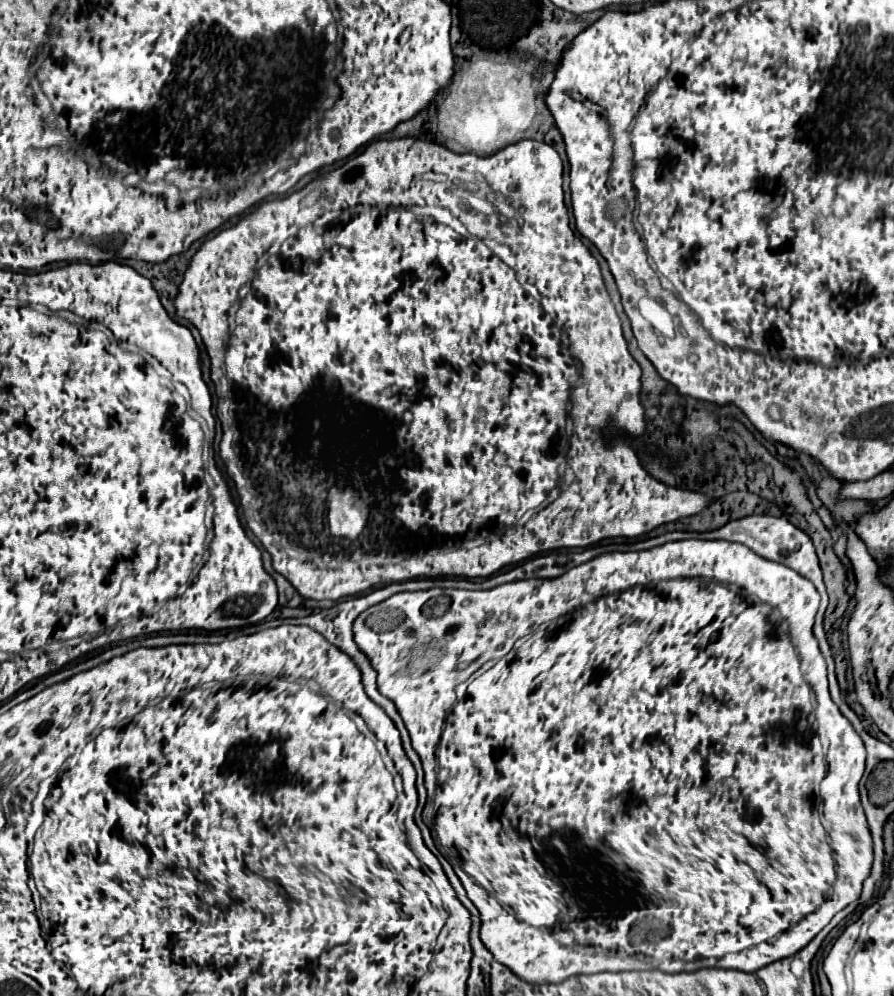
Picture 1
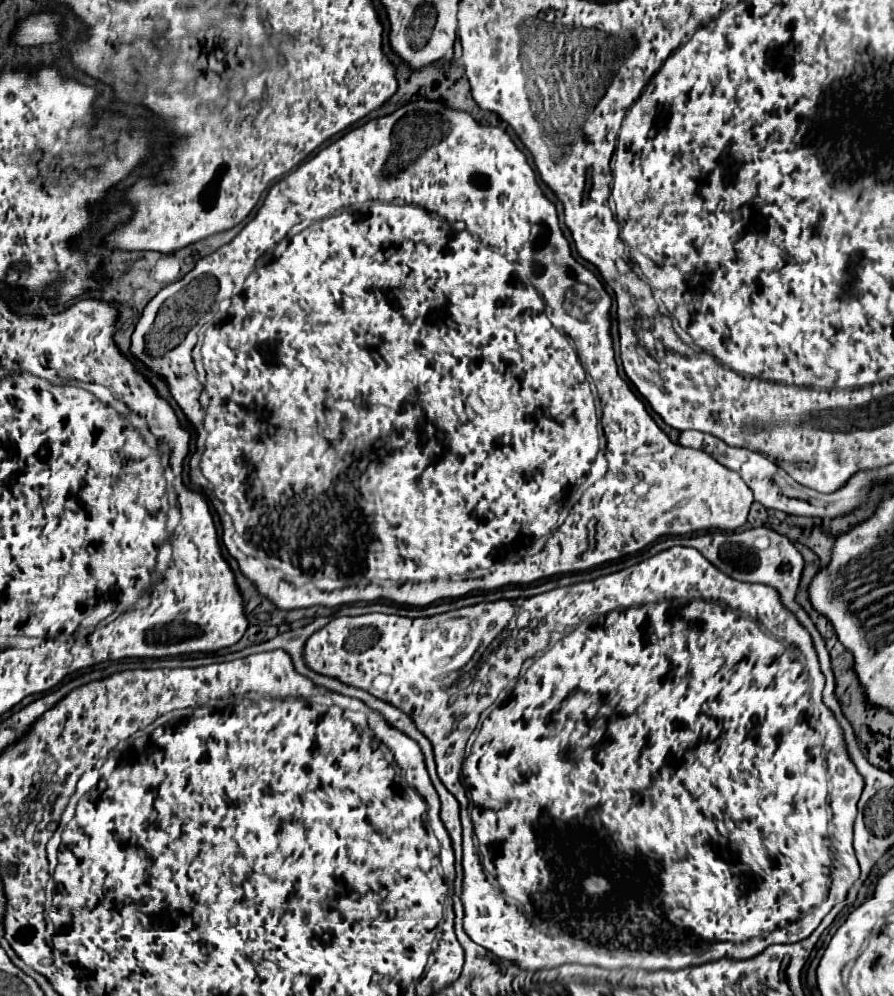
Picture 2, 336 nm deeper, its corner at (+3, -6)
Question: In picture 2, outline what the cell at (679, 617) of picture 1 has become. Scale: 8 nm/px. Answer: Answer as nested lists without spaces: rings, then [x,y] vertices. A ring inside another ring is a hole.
[[[674,546],[674,548],[668,548],[668,550],[662,550],[662,552],[658,552],[658,554],[656,554],[656,556],[652,556],[652,558],[648,558],[648,560],[644,560],[644,562],[640,562],[640,564],[636,564],[636,566],[630,566],[630,568],[624,568],[624,570],[620,570],[620,572],[614,572],[614,574],[608,574],[608,576],[600,576],[600,578],[596,578],[596,580],[590,580],[590,582],[580,582],[580,584],[572,584],[572,586],[564,586],[564,588],[556,588],[556,590],[552,590],[552,592],[544,592],[544,594],[538,594],[538,596],[532,596],[532,598],[518,598],[518,600],[496,600],[496,602],[482,602],[482,604],[474,604],[474,606],[466,606],[466,608],[460,608],[460,610],[452,610],[452,612],[444,612],[444,614],[436,614],[436,616],[430,616],[430,618],[404,618],[404,616],[386,616],[386,614],[364,614],[364,616],[338,616],[338,618],[334,618],[334,620],[332,620],[332,622],[328,622],[328,624],[326,624],[326,626],[324,626],[324,628],[320,628],[320,630],[318,630],[318,632],[314,632],[314,634],[312,634],[312,636],[310,636],[310,638],[308,638],[308,640],[306,640],[306,644],[304,644],[304,656],[302,656],[302,658],[304,658],[304,664],[306,664],[306,666],[308,666],[308,668],[310,668],[310,670],[314,670],[314,672],[318,672],[318,674],[322,674],[322,676],[330,676],[330,678],[336,678],[336,680],[340,680],[340,682],[342,682],[342,684],[348,684],[348,686],[356,686],[356,688],[360,688],[360,690],[364,690],[364,692],[368,692],[368,694],[372,694],[372,696],[374,696],[374,698],[380,698],[380,700],[384,700],[384,702],[388,702],[388,704],[392,704],[392,706],[394,706],[394,708],[398,708],[398,710],[402,710],[402,712],[404,712],[404,714],[408,714],[408,716],[410,716],[410,718],[412,718],[412,720],[414,720],[414,724],[416,724],[416,728],[418,728],[418,730],[420,730],[420,732],[422,732],[422,734],[424,734],[424,736],[426,736],[426,738],[428,738],[428,740],[430,740],[430,742],[432,742],[432,746],[434,746],[434,756],[436,756],[436,766],[438,766],[438,776],[440,776],[440,778],[442,778],[442,782],[444,782],[444,786],[446,786],[446,788],[448,788],[448,790],[450,790],[450,792],[452,792],[452,794],[454,794],[454,796],[456,796],[456,800],[458,800],[458,802],[460,802],[460,806],[462,806],[462,814],[460,814],[460,816],[462,816],[462,828],[464,828],[464,862],[462,862],[462,864],[464,864],[464,890],[462,890],[462,902],[464,902],[464,930],[466,930],[466,934],[468,934],[468,936],[470,936],[470,938],[472,938],[472,940],[474,940],[474,942],[476,942],[476,944],[480,944],[480,946],[484,946],[484,948],[486,948],[486,950],[490,950],[490,952],[492,952],[492,954],[496,954],[496,956],[500,956],[500,958],[504,958],[504,960],[512,960],[512,962],[516,962],[516,964],[518,964],[518,966],[522,966],[522,968],[524,968],[524,970],[540,970],[540,968],[544,968],[544,966],[560,966],[560,964],[572,964],[572,962],[576,962],[576,964],[596,964],[596,966],[602,966],[602,968],[610,968],[610,970],[614,970],[614,968],[646,968],[646,970],[662,970],[662,968],[666,968],[666,970],[676,970],[676,968],[688,968],[688,966],[696,966],[696,964],[706,964],[706,962],[710,962],[710,960],[720,960],[720,958],[724,958],[724,956],[728,956],[728,958],[738,958],[738,960],[746,960],[746,958],[752,958],[752,956],[756,956],[756,954],[760,954],[760,952],[762,952],[762,950],[764,950],[764,948],[766,948],[766,946],[770,946],[770,944],[790,944],[790,942],[800,942],[800,940],[804,940],[804,938],[808,938],[808,936],[810,936],[810,934],[812,934],[812,932],[814,932],[814,930],[816,930],[816,928],[818,928],[818,924],[820,924],[820,922],[822,922],[822,918],[824,918],[824,916],[826,916],[826,914],[828,914],[828,912],[830,912],[830,910],[832,910],[832,906],[834,906],[834,904],[838,904],[838,902],[842,902],[842,900],[844,900],[844,898],[846,898],[846,894],[848,894],[848,890],[850,890],[850,886],[852,886],[852,884],[854,884],[854,882],[856,882],[856,880],[858,880],[858,876],[860,876],[860,866],[858,866],[858,860],[856,860],[856,856],[854,856],[854,848],[852,848],[852,834],[854,834],[854,830],[853,830],[853,826],[854,826],[854,820],[856,820],[856,814],[858,814],[858,806],[856,806],[856,804],[858,804],[858,800],[860,800],[860,794],[862,794],[862,788],[864,788],[864,780],[862,780],[862,778],[860,778],[860,774],[856,774],[856,768],[854,768],[854,766],[852,766],[852,762],[848,762],[848,752],[846,752],[846,750],[844,750],[844,736],[842,736],[842,734],[840,734],[840,726],[838,726],[838,722],[836,722],[836,720],[834,720],[834,714],[832,714],[832,712],[831,712],[831,710],[830,710],[830,709],[829,709],[829,708],[828,708],[828,707],[827,707],[827,706],[826,706],[826,705],[825,705],[825,704],[824,704],[824,702],[823,702],[823,700],[822,700],[822,693],[823,693],[823,689],[824,689],[824,686],[825,686],[825,677],[824,677],[824,675],[823,675],[823,674],[822,674],[822,672],[821,672],[821,670],[820,670],[820,665],[819,665],[819,661],[818,661],[818,657],[817,657],[817,653],[816,653],[816,650],[814,650],[814,646],[812,646],[812,638],[810,638],[810,634],[808,634],[808,632],[806,632],[806,630],[804,630],[804,628],[802,628],[802,626],[800,626],[800,624],[798,624],[798,622],[796,622],[796,620],[794,620],[794,618],[792,618],[792,614],[788,614],[788,610],[784,610],[784,606],[780,606],[780,598],[776,598],[776,590],[772,590],[772,588],[770,588],[770,586],[764,586],[764,584],[748,584],[748,582],[740,582],[740,580],[734,580],[734,578],[728,578],[728,576],[726,576],[726,574],[724,574],[724,572],[720,572],[720,570],[718,570],[718,568],[716,568],[716,566],[712,566],[712,564],[710,564],[710,562],[708,562],[708,560],[706,560],[706,558],[704,558],[704,556],[702,556],[702,554],[700,554],[700,552],[696,552],[696,550],[692,550],[692,548],[684,548],[684,546]],[[526,610],[528,610],[528,612],[526,612]],[[516,614],[518,614],[518,616],[516,616]],[[508,622],[510,622],[510,624],[508,624]],[[552,632],[562,632],[562,634],[566,634],[566,636],[564,636],[564,638],[562,638],[562,640],[560,640],[560,642],[556,642],[556,644],[554,644],[554,646],[552,646],[552,648],[548,648],[548,650],[546,650],[546,646],[548,646],[548,642],[550,642],[550,634],[552,634]],[[480,646],[486,646],[486,648],[480,648]],[[478,648],[480,648],[480,650],[482,650],[482,654],[480,654],[480,650],[478,650]],[[476,650],[478,650],[478,664],[476,664],[476,666],[474,666],[474,670],[476,670],[476,672],[474,672],[474,680],[476,680],[476,684],[478,684],[478,686],[476,686],[476,694],[474,694],[474,696],[470,696],[470,694],[468,694],[468,708],[474,708],[474,714],[478,714],[478,712],[482,712],[482,710],[484,710],[484,708],[486,708],[486,706],[488,706],[488,704],[492,704],[492,702],[494,702],[494,700],[496,700],[496,696],[498,696],[498,694],[500,694],[500,692],[502,692],[502,690],[504,690],[504,688],[506,688],[506,684],[508,684],[508,682],[512,682],[512,680],[516,680],[516,678],[518,678],[518,674],[520,674],[520,668],[522,668],[522,664],[524,664],[524,662],[526,662],[526,660],[528,660],[528,658],[532,658],[532,656],[534,656],[534,654],[536,654],[536,652],[540,652],[540,650],[546,650],[546,652],[544,652],[544,654],[542,654],[542,656],[540,656],[540,660],[536,660],[536,662],[534,662],[534,664],[532,664],[532,666],[530,666],[530,668],[528,668],[528,672],[526,672],[526,674],[524,674],[524,676],[522,676],[522,678],[518,678],[518,682],[516,682],[516,686],[514,686],[514,690],[512,690],[512,694],[510,694],[510,698],[508,698],[508,702],[506,702],[506,704],[504,704],[504,706],[500,706],[500,708],[496,708],[496,710],[494,710],[494,712],[492,712],[492,716],[490,716],[490,718],[488,718],[488,722],[484,722],[484,724],[482,724],[482,728],[480,728],[480,732],[478,732],[478,738],[476,738],[476,746],[474,746],[474,752],[470,752],[470,756],[466,756],[466,758],[464,758],[464,748],[466,748],[466,740],[468,740],[468,736],[470,736],[470,734],[472,734],[472,730],[474,730],[474,726],[476,726],[476,724],[456,724],[456,722],[478,722],[478,716],[468,716],[468,712],[440,712],[440,692],[442,692],[442,690],[440,690],[440,688],[444,688],[444,686],[448,686],[448,684],[450,684],[450,682],[452,682],[452,680],[456,680],[456,678],[460,678],[460,674],[464,674],[464,672],[468,672],[468,658],[472,658],[472,656],[474,656],[474,654],[476,654]],[[458,672],[460,672],[460,674],[458,674]],[[448,674],[450,674],[450,676],[448,676]],[[454,674],[456,674],[456,676],[454,676]],[[444,678],[446,678],[446,680],[444,680]],[[436,690],[438,690],[438,692],[436,692]],[[430,692],[434,692],[434,694],[430,694]],[[426,694],[428,694],[428,696],[426,696]],[[424,696],[426,696],[426,698],[424,698]],[[470,704],[472,704],[472,706],[470,706]],[[418,714],[420,714],[420,716],[418,716]],[[430,722],[454,722],[454,724],[430,724]],[[820,732],[822,732],[822,734],[820,734]],[[822,750],[823,750],[823,752],[822,752]],[[462,760],[464,760],[464,766],[462,766]],[[462,778],[464,778],[464,786],[462,786]],[[464,788],[466,788],[466,790],[468,790],[468,796],[466,796],[466,790],[464,790]],[[468,798],[470,798],[470,800],[468,800]],[[468,806],[469,806],[469,812],[468,812]],[[544,810],[546,810],[546,812],[544,812]],[[552,810],[554,810],[554,812],[552,812]],[[828,810],[832,810],[832,822],[828,822]],[[470,817],[471,817],[471,820],[470,820]],[[472,822],[473,822],[473,825],[474,825],[474,826],[472,826]],[[474,832],[475,832],[475,835],[476,835],[476,837],[477,837],[477,839],[478,839],[478,841],[479,841],[479,842],[482,842],[482,844],[480,844],[480,848],[482,848],[482,850],[484,850],[484,862],[486,862],[486,876],[488,876],[488,878],[490,878],[490,880],[492,880],[492,882],[496,882],[496,886],[498,886],[498,888],[500,888],[500,890],[502,890],[502,894],[500,894],[500,890],[496,890],[496,888],[494,888],[494,886],[492,886],[492,884],[490,884],[490,882],[488,882],[488,880],[486,880],[486,878],[484,878],[484,868],[482,868],[482,866],[480,866],[480,856],[478,856],[478,848],[476,848],[476,844],[474,844]],[[828,832],[832,832],[832,836],[830,836],[830,834],[828,834]],[[506,898],[508,898],[508,902],[512,902],[512,906],[510,906],[510,904],[506,904]],[[524,916],[526,916],[526,918],[528,918],[528,922],[530,922],[530,926],[524,926]],[[722,942],[730,942],[730,944],[738,944],[738,948],[720,948],[720,944],[722,944]]]

